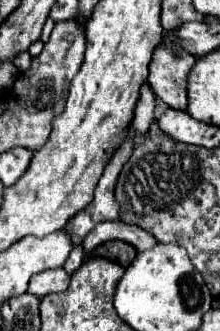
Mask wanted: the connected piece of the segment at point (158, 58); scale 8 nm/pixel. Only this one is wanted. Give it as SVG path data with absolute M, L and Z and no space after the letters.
M179 44L155 48L147 82L167 106L175 110L187 108L189 98L185 96L185 76L189 76L189 68L193 68L195 60L197 58L181 50Z

